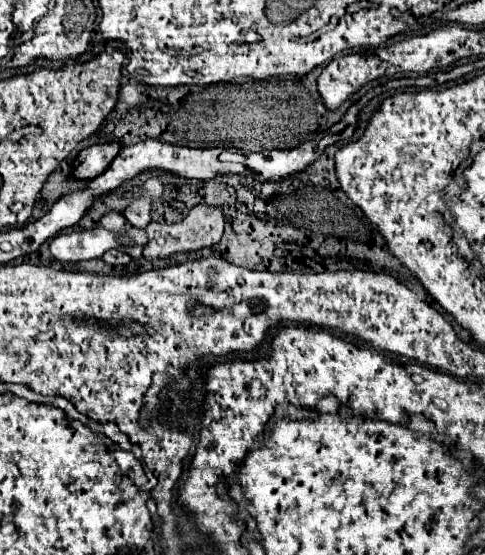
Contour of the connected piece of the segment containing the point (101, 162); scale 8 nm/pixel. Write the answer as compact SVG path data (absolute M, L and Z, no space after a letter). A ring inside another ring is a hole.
M115 140L105 142L105 144L95 144L95 146L89 146L87 150L81 150L73 164L75 178L95 178L103 174L119 150L121 150L121 144Z

